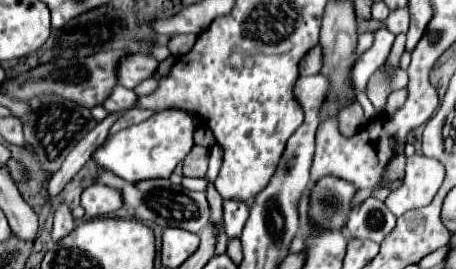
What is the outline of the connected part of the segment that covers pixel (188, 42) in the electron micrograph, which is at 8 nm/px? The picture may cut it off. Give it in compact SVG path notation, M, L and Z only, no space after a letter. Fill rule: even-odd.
M173 35L171 41L169 41L169 51L171 51L171 55L177 57L177 55L187 53L189 49L193 49L195 39L197 39L197 35Z

